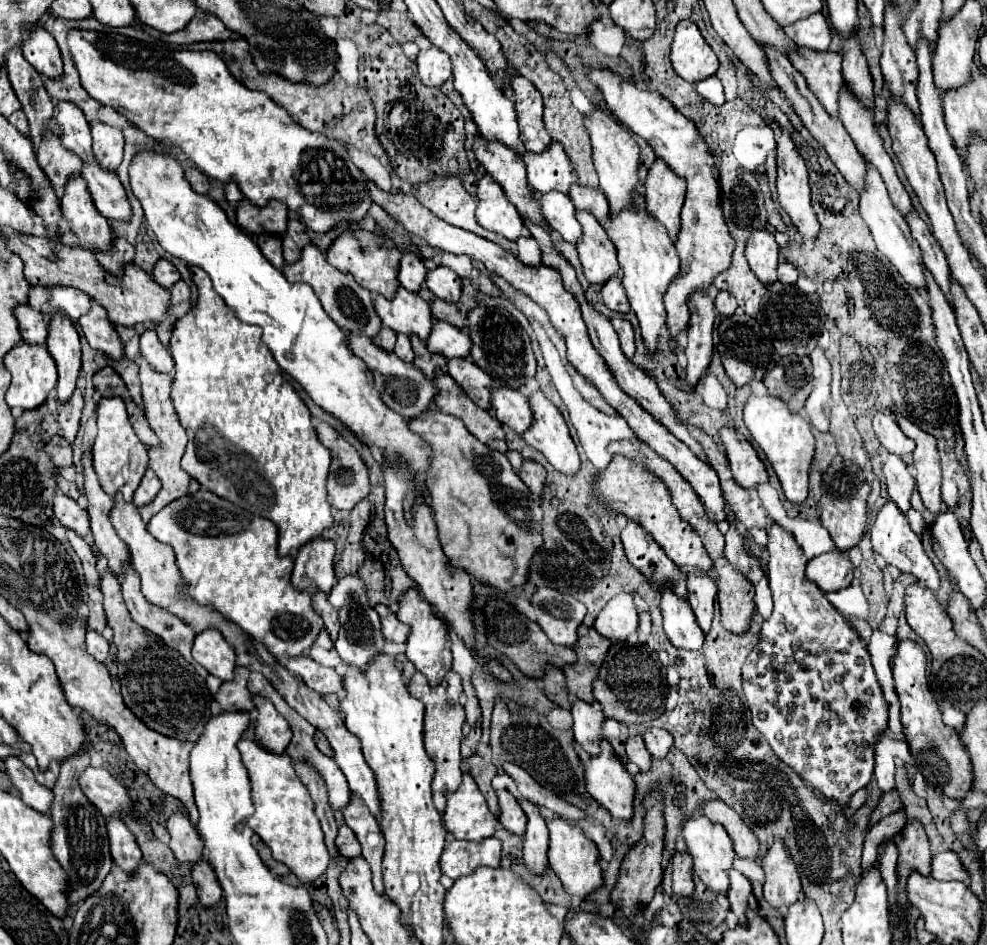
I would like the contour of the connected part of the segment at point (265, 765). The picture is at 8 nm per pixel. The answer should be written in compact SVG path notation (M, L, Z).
M240 740L238 750L250 776L252 802L256 808L246 820L246 826L252 828L272 850L272 856L278 862L284 862L302 882L316 880L326 872L330 856L324 846L322 828L314 816L314 804L306 792L306 786L296 776L292 760L288 756L272 754L250 740Z

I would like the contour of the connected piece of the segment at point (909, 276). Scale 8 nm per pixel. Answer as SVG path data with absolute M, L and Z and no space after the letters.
M868 164L866 180L868 180L866 192L860 196L860 214L862 214L864 222L868 224L872 236L874 236L876 248L896 266L896 270L900 272L900 276L902 276L908 284L912 284L914 288L922 288L924 292L928 292L920 246L918 246L918 242L912 238L910 228L908 228L908 222L902 218L902 214L900 214L900 212L894 212L894 206L890 204L888 190L886 190L886 186L882 184L882 178L878 176L878 172L874 172L874 168L870 168L870 164Z

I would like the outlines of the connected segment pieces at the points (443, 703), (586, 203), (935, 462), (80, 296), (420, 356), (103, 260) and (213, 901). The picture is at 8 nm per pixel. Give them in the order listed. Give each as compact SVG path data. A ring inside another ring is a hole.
M452 670L446 674L446 678L436 686L428 686L426 676L416 672L408 684L408 690L414 698L418 698L424 706L424 748L428 756L434 760L436 774L432 780L432 792L440 792L444 796L458 790L462 782L462 770L460 770L460 742L462 742L462 726L464 726L464 708L458 702L458 696L462 692L460 676Z
M574 184L574 188L570 188L570 198L572 198L576 210L586 210L586 212L594 214L600 224L604 224L608 220L610 206L606 204L606 196L602 196L600 190Z
M896 416L896 420L898 420L898 426L902 428L902 432L916 442L916 450L912 452L912 456L914 456L912 472L914 472L922 502L932 514L938 514L942 508L942 500L940 500L942 474L940 474L940 458L938 458L938 450L936 450L936 438L924 430L920 430L918 426L914 426L904 416Z
M50 286L48 288L48 304L56 310L66 314L70 320L78 320L82 314L86 314L90 310L90 296L86 296L86 292L80 292L76 288L58 288L58 286Z
M410 336L410 340L412 340L414 354L416 354L414 366L420 368L428 380L434 380L434 370L436 370L436 368L446 370L446 358L444 358L444 356L428 352L426 342L422 342L418 336Z
M120 238L114 240L110 252L96 252L96 260L102 264L102 268L116 278L124 274L124 268L132 262L132 258L134 258L134 246Z
M194 864L192 868L192 880L194 880L194 886L196 886L196 892L198 892L198 898L200 898L200 904L202 906L216 906L222 898L222 888L214 876L214 870L210 868L210 864Z

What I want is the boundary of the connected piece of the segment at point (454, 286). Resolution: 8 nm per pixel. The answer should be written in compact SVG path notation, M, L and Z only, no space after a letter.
M446 266L434 268L426 278L426 286L434 292L434 296L446 302L456 302L460 298L460 282L460 276Z

